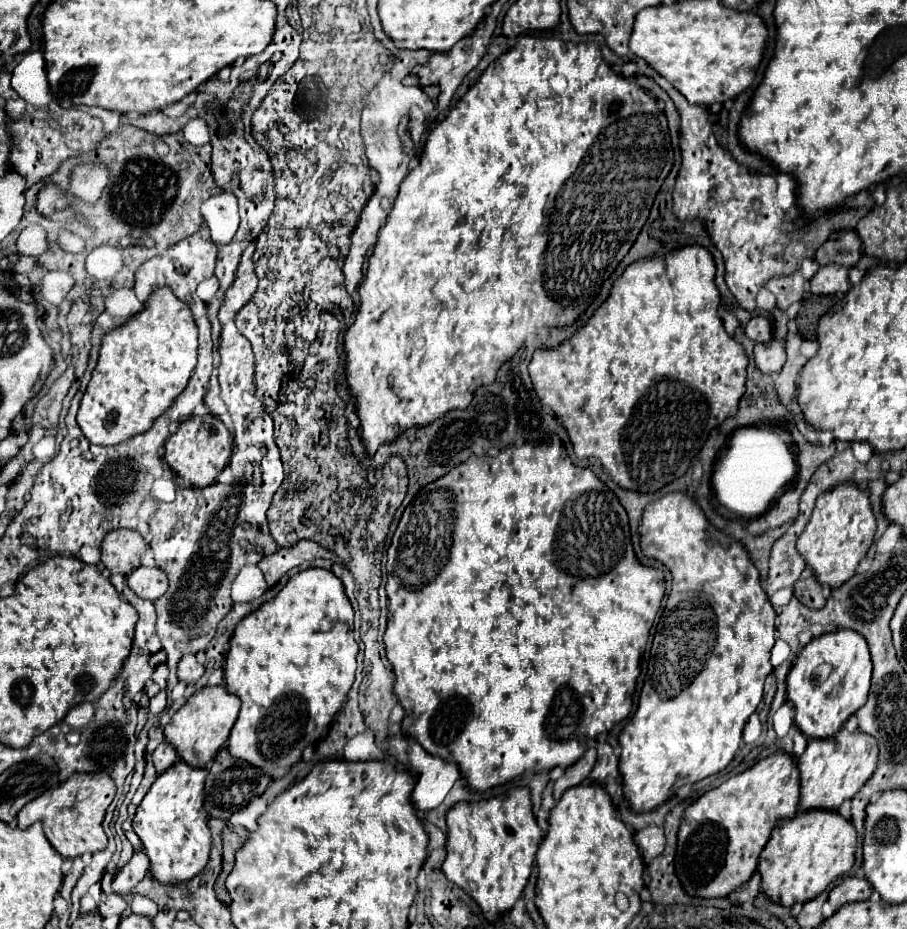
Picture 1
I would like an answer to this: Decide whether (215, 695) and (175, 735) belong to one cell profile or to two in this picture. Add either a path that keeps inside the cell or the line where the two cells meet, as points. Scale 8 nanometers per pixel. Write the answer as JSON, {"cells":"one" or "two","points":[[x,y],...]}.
{"cells":"one","points":[[194,716]]}

